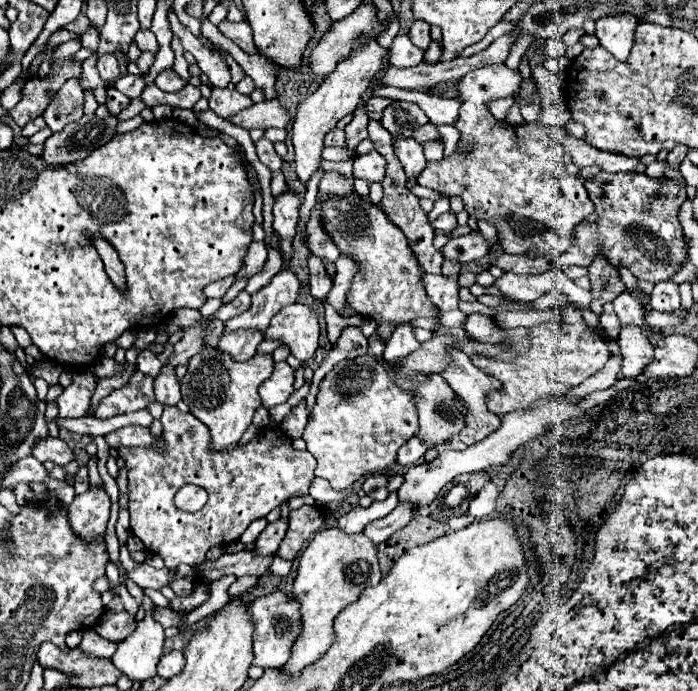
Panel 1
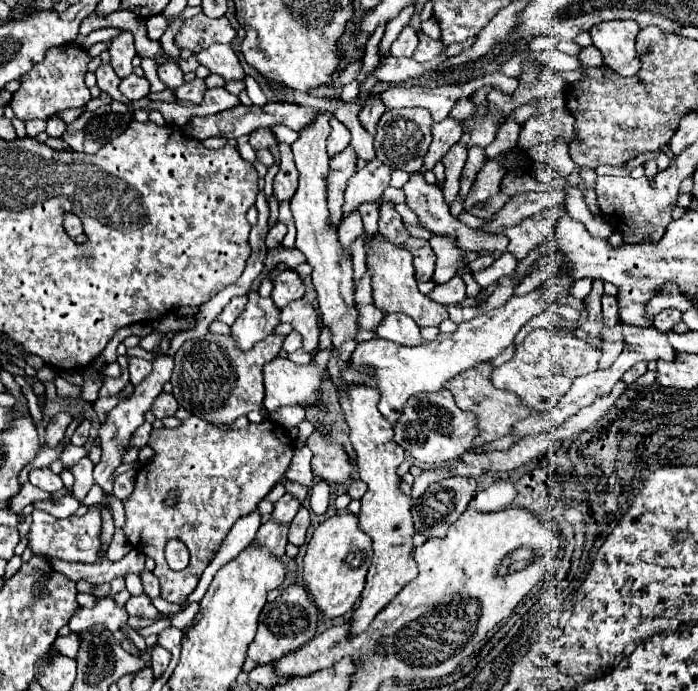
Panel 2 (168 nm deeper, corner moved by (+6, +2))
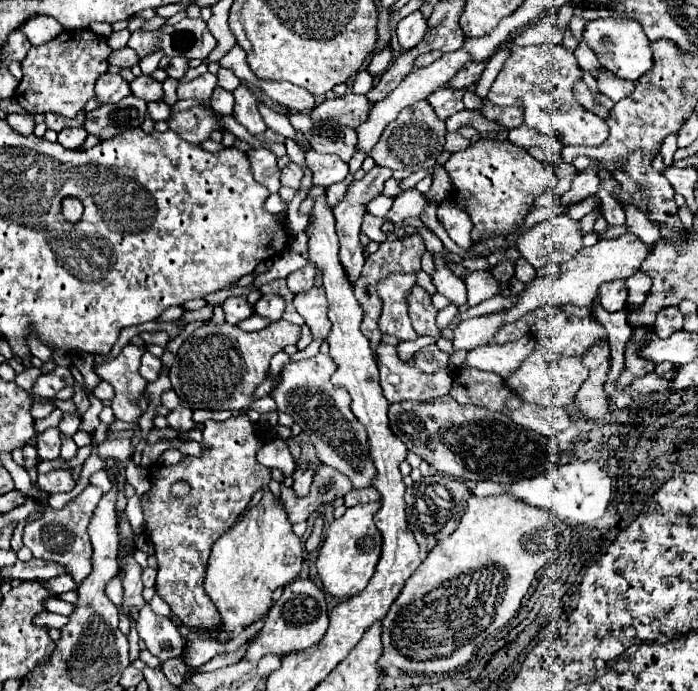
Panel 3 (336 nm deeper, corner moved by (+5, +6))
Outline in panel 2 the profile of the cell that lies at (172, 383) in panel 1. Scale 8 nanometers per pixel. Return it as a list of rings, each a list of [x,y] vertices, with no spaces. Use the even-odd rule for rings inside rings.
[[[161,392],[161,394],[157,396],[153,408],[151,408],[151,412],[155,414],[155,418],[159,418],[159,420],[163,420],[163,418],[167,418],[167,416],[175,416],[177,410],[179,410],[177,400],[173,398],[173,394],[167,394],[167,392]]]

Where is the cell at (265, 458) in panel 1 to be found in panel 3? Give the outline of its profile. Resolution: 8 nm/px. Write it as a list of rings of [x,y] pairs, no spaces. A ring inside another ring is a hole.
[[[248,416],[228,418],[226,422],[214,422],[206,420],[202,430],[202,456],[186,456],[184,462],[178,462],[174,466],[156,466],[150,472],[150,490],[142,496],[142,512],[144,512],[144,530],[150,530],[150,542],[154,544],[156,558],[158,558],[158,578],[156,578],[156,594],[162,596],[164,602],[172,608],[172,612],[190,628],[206,628],[210,630],[214,622],[218,622],[218,614],[214,614],[214,604],[210,598],[206,598],[206,592],[202,588],[202,578],[206,576],[206,558],[210,556],[212,544],[220,538],[224,530],[234,526],[244,512],[244,508],[250,504],[254,492],[262,490],[264,484],[272,480],[272,470],[262,466],[256,460],[258,450],[262,448],[262,440],[258,438],[254,424],[248,420]],[[176,480],[186,480],[192,486],[192,492],[182,498],[174,500],[170,496],[170,486]]]

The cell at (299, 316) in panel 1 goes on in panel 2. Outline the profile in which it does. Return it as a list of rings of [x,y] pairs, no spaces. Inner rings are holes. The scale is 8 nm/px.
[[[295,300],[281,310],[281,322],[293,324],[293,328],[303,336],[303,350],[313,352],[319,342],[319,318],[309,302]]]

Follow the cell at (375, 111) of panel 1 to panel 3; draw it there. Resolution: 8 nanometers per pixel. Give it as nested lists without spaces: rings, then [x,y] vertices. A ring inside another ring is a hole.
[[[441,88],[428,96],[426,100],[433,107],[437,117],[445,121],[464,108],[464,104],[462,104],[464,92],[466,92],[464,88]]]

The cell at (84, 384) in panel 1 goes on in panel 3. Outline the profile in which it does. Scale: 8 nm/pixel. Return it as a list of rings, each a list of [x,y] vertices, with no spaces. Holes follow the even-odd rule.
[[[48,428],[36,438],[36,448],[40,460],[52,460],[60,456],[60,430],[58,428]]]

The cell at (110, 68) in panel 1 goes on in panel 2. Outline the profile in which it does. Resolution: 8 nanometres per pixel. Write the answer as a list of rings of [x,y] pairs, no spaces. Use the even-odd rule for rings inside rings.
[[[107,64],[107,66],[101,66],[101,68],[97,68],[97,72],[95,72],[95,76],[97,76],[97,86],[107,94],[107,96],[111,96],[113,100],[117,100],[117,102],[129,102],[121,92],[119,92],[119,78],[117,78],[117,74],[113,72],[113,68]]]

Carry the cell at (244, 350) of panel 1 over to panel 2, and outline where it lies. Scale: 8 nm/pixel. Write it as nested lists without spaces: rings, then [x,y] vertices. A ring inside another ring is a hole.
[[[253,292],[249,294],[249,302],[243,314],[231,326],[231,336],[241,350],[249,350],[249,346],[273,334],[279,322],[279,310],[277,306],[273,306],[271,298],[261,298]]]

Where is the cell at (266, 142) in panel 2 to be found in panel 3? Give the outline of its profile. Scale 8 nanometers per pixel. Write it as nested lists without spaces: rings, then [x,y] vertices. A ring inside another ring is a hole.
[[[240,84],[234,90],[234,120],[240,122],[250,134],[258,136],[266,130],[266,124],[258,112],[258,100],[254,98],[254,94],[250,92],[250,88],[246,84]]]

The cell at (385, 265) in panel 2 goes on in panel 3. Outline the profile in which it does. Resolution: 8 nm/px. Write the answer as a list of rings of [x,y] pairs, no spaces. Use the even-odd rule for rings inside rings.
[[[414,284],[414,288],[408,294],[408,312],[414,324],[414,330],[424,336],[440,336],[440,330],[436,326],[436,314],[438,310],[432,306],[430,294],[420,288],[418,284]]]

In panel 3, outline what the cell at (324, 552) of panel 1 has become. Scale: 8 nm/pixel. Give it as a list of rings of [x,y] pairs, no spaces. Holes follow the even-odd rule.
[[[378,502],[346,508],[344,516],[334,520],[326,530],[322,544],[318,548],[320,554],[318,554],[316,570],[322,580],[324,592],[328,592],[330,596],[352,598],[368,584],[368,578],[374,574],[374,566],[378,564],[380,548],[382,548],[380,534],[372,522],[372,516],[376,510],[378,510]]]

